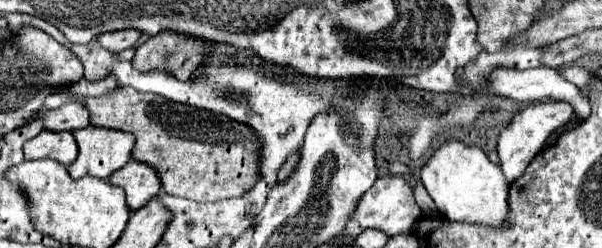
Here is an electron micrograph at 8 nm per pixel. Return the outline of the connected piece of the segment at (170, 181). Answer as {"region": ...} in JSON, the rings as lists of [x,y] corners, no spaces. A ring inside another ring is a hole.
{"region":[[[117,87],[101,97],[83,97],[81,103],[89,109],[89,123],[97,127],[119,129],[135,135],[135,147],[131,153],[133,161],[141,161],[153,167],[161,179],[163,189],[169,195],[187,197],[193,201],[217,201],[225,197],[241,195],[257,181],[257,137],[253,131],[241,123],[227,117],[171,103],[153,93],[141,93],[133,87]]]}

